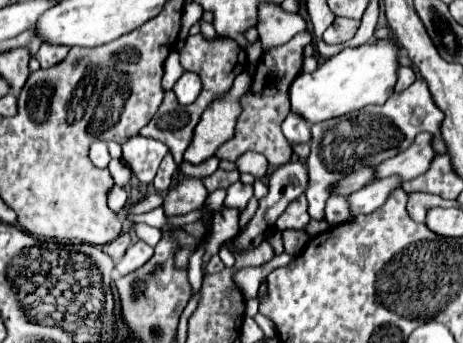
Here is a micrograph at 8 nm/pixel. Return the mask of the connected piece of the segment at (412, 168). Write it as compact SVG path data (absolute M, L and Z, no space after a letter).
M420 133L406 151L376 165L374 179L398 175L402 181L410 181L428 171L434 155L436 151L432 149L432 137L428 133Z

